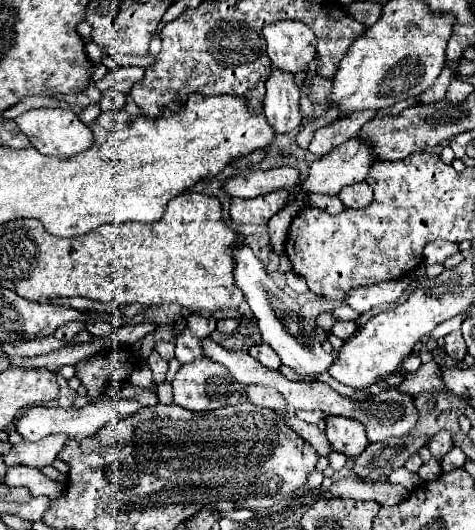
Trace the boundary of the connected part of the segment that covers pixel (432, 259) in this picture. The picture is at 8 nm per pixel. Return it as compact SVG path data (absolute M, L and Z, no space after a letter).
M433 240L425 246L423 254L425 254L425 264L441 264L445 258L453 256L459 252L459 246L455 242L447 242L447 240Z

